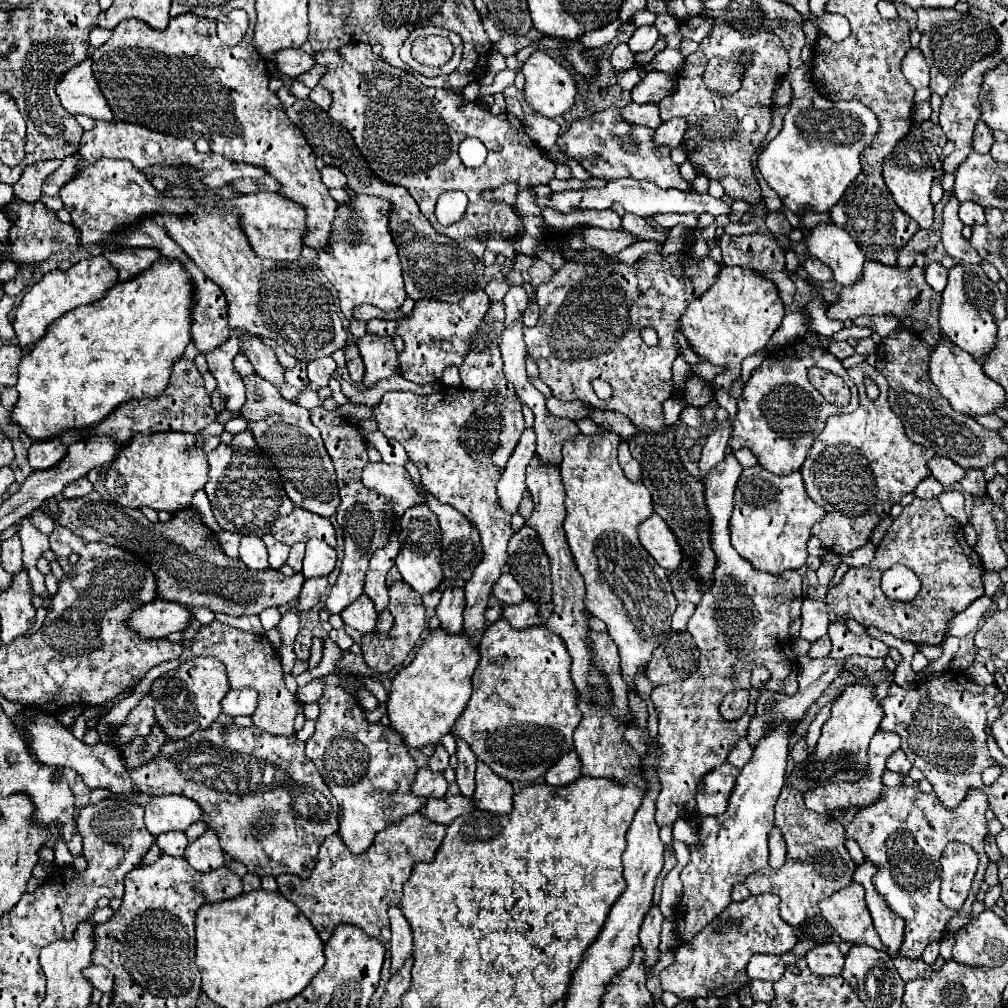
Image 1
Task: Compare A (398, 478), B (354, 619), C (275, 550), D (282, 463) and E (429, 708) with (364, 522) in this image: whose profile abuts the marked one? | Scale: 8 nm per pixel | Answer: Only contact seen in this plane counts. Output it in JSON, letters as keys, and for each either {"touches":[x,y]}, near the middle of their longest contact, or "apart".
{"A":{"touches":[377,491]},"B":{"touches":[351,603]},"C":"apart","D":{"touches":[330,459]},"E":"apart"}

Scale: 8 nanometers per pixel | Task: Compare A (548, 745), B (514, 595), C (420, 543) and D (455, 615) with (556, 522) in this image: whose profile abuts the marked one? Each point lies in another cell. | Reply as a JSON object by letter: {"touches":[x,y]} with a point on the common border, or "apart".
{"A":{"touches":[568,653]},"B":"apart","C":"apart","D":"apart"}

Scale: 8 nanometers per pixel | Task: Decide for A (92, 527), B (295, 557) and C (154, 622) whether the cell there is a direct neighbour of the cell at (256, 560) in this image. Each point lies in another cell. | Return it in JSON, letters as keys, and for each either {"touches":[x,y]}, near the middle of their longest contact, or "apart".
{"A":{"touches":[249,567]},"B":"apart","C":"apart"}

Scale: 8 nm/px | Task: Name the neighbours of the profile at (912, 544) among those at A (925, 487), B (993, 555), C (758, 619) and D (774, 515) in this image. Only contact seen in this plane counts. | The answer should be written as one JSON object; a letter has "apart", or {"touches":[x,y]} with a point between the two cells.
{"A":{"touches":[926,499]},"B":{"touches":[979,558]},"C":"apart","D":"apart"}

